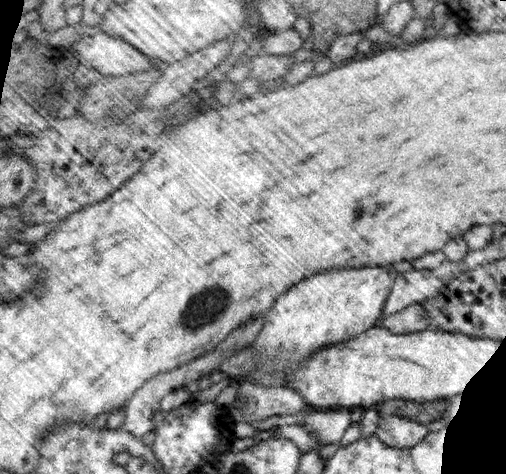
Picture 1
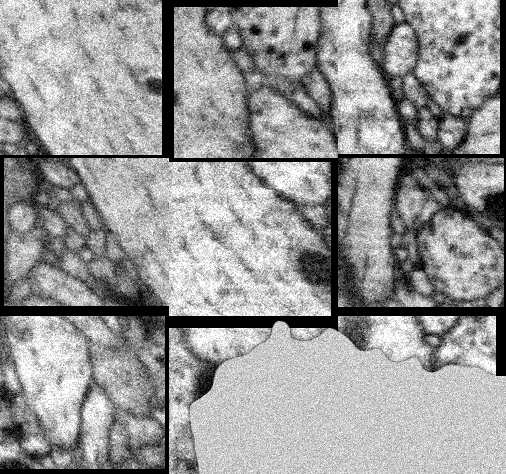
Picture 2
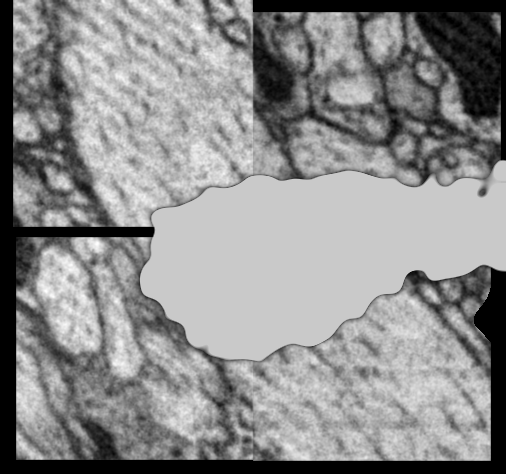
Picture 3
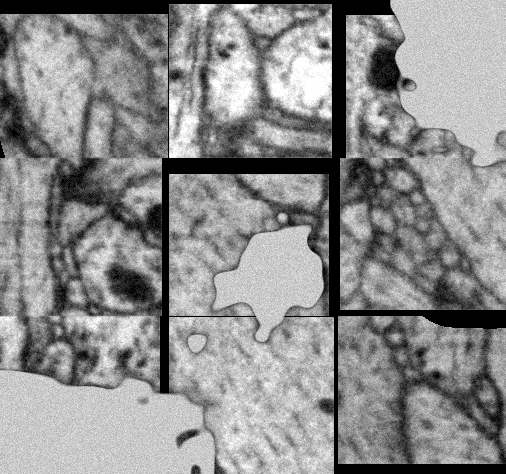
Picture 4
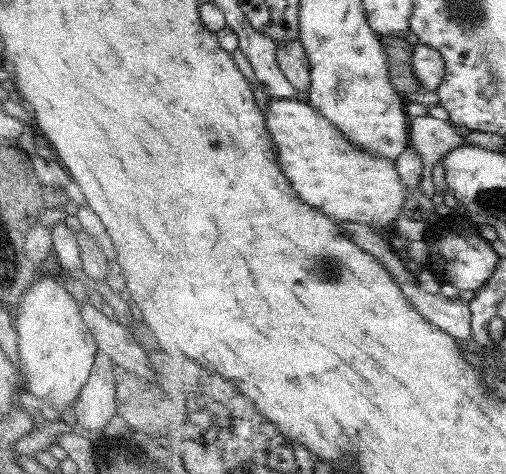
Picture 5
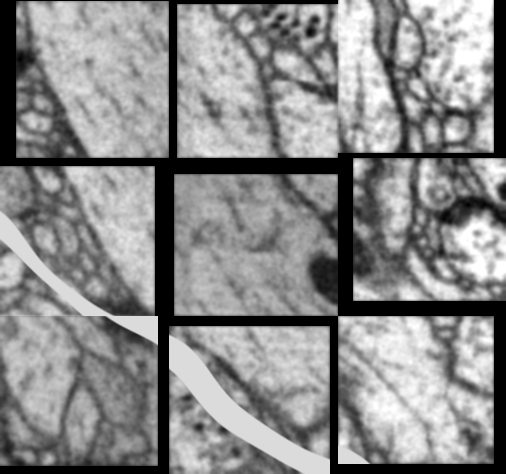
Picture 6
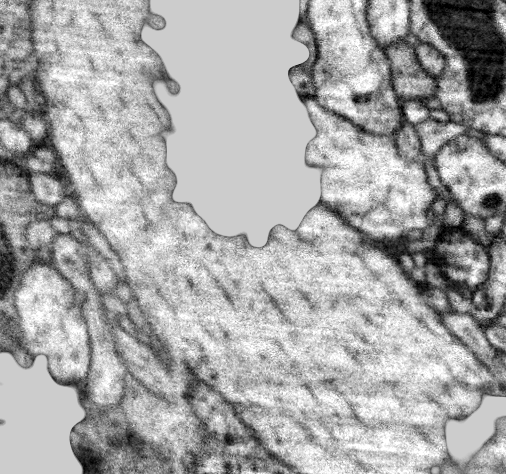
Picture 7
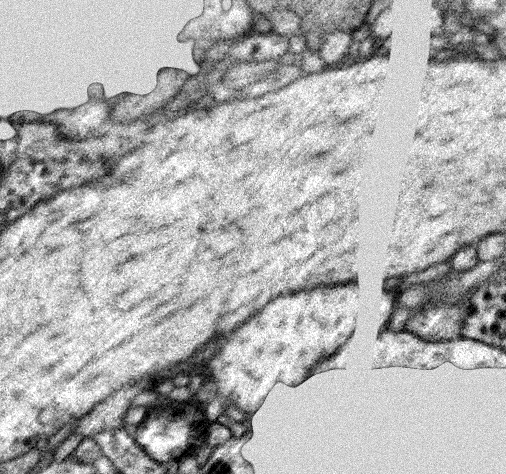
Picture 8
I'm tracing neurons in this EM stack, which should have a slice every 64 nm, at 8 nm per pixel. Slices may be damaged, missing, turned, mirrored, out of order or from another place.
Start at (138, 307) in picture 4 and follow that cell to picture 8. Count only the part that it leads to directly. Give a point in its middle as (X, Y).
(174, 431)

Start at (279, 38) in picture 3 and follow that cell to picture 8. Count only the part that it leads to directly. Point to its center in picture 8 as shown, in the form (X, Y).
(443, 324)

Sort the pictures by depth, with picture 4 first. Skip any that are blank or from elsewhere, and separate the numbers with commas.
4, 2, 6, 1, 5, 8, 7, 3

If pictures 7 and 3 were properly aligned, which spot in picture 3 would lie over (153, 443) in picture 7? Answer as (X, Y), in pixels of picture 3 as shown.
(168, 428)

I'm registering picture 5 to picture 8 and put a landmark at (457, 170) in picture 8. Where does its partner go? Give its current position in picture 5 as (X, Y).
(143, 70)

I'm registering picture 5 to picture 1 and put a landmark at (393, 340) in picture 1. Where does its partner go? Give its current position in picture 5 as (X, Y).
(322, 85)

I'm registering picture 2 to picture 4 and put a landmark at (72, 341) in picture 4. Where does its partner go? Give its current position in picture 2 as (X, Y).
(411, 23)

